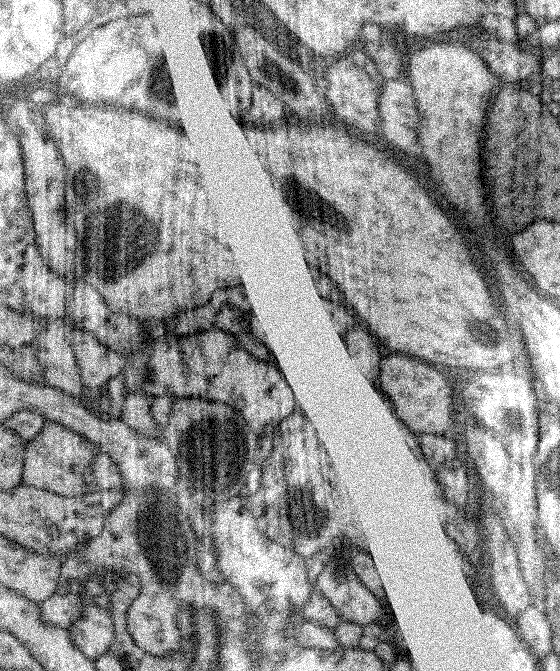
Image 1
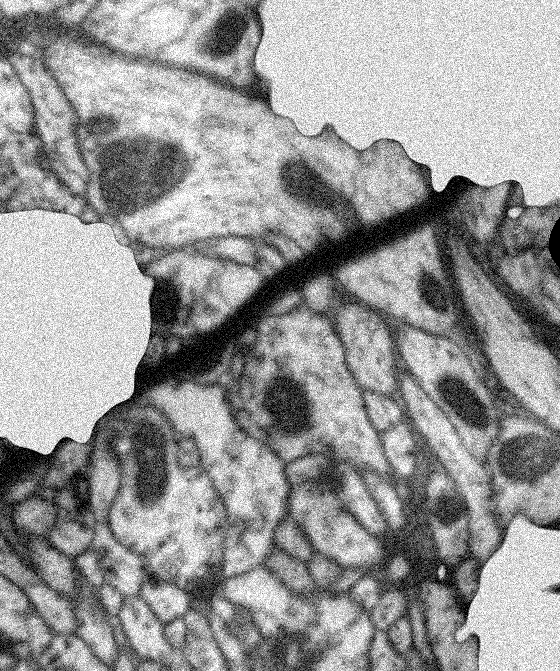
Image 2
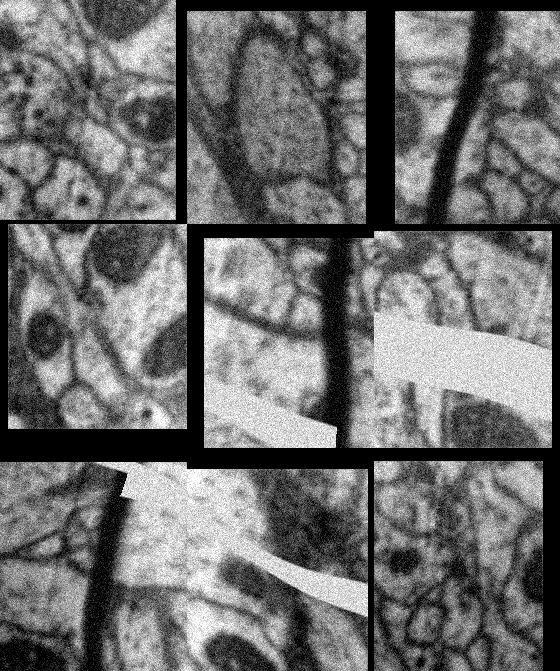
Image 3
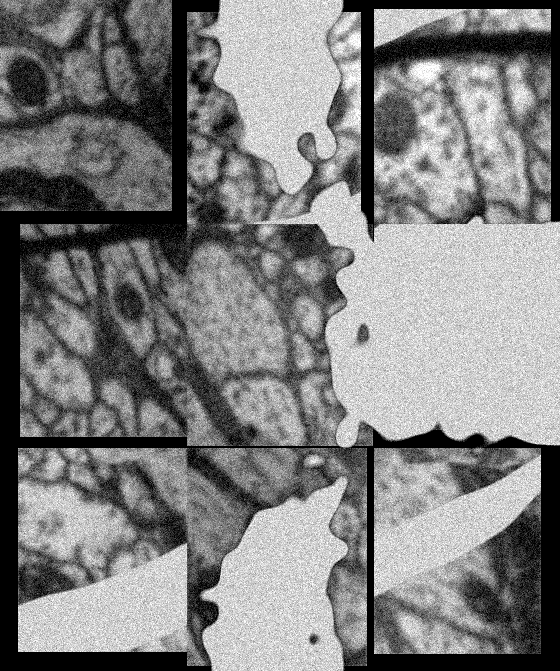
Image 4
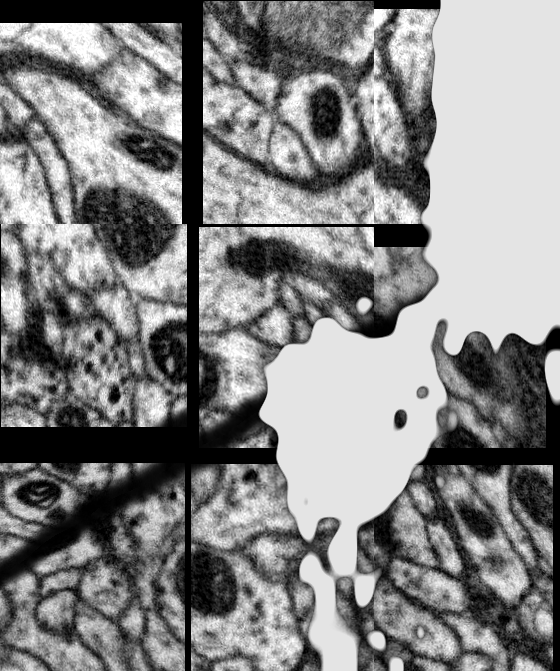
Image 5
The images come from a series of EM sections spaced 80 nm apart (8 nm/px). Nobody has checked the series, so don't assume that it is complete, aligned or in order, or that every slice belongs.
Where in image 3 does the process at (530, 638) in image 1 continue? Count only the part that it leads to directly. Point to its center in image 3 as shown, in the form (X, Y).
(78, 411)

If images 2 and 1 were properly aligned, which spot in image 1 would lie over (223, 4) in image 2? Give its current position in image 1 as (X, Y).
(209, 32)

